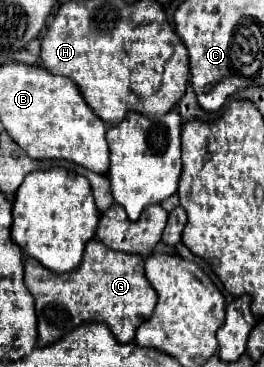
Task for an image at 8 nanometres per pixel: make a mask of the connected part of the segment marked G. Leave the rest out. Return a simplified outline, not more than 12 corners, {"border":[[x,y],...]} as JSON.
{"border":[[100,239],[54,273],[28,257],[38,345],[82,323],[132,343],[158,295],[144,259]]}

